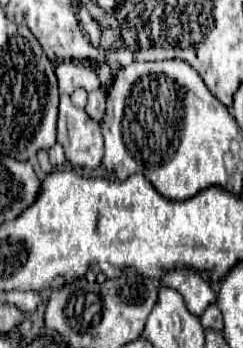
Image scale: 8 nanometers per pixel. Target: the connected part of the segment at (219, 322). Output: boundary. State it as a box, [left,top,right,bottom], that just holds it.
[199,304,223,330]

